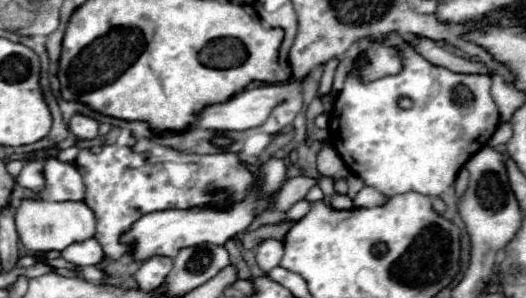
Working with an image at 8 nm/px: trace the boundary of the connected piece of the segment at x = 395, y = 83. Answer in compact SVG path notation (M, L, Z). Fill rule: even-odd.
M385 35L381 41L387 47L395 47L401 55L403 69L397 75L385 75L383 79L375 81L361 81L359 69L367 63L365 61L365 49L371 47L377 39L363 39L361 43L361 55L355 61L351 73L345 79L345 85L341 93L337 95L333 109L329 113L329 141L335 147L335 151L341 155L345 165L351 173L359 175L365 185L375 187L385 197L401 195L407 191L417 191L423 195L437 197L445 193L457 179L459 169L465 165L465 161L479 149L483 149L491 135L495 133L499 125L499 111L497 105L491 99L491 77L489 75L463 75L453 73L445 67L435 67L433 63L427 63L407 41L403 35ZM399 97L411 99L411 109L399 107Z

